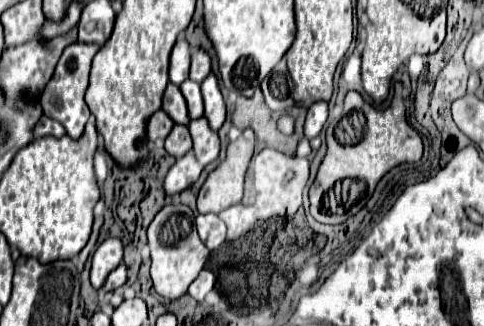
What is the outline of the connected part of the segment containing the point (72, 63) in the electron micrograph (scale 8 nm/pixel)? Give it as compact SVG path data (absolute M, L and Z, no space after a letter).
M81 42L69 44L63 50L63 56L55 68L55 74L49 80L49 84L43 90L41 100L39 100L43 112L47 116L59 120L71 138L79 138L83 134L87 120L89 120L89 108L87 108L83 96L89 86L89 70L91 70L91 62L93 62L93 56L97 54L97 50L99 50L97 44L81 44Z

